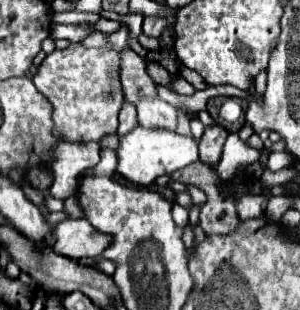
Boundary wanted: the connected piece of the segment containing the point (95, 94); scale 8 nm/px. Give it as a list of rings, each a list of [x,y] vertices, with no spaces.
[[[122,24],[120,30],[108,34],[110,44],[106,44],[106,48],[82,48],[82,44],[70,44],[68,48],[54,50],[44,58],[32,82],[38,92],[52,104],[54,136],[64,142],[86,144],[102,142],[102,138],[116,132],[118,112],[124,104],[118,66],[120,52],[130,48],[128,38],[130,30],[126,24]]]

